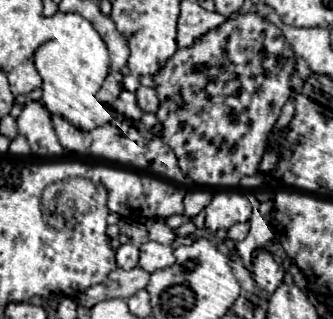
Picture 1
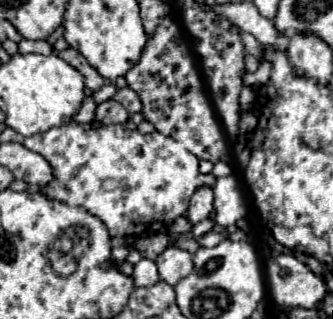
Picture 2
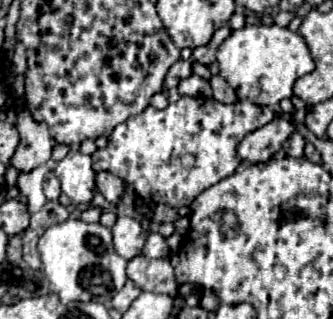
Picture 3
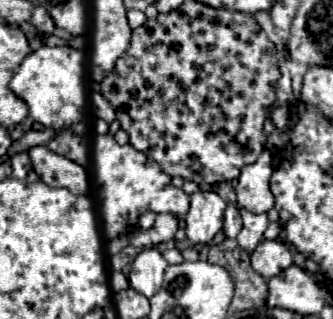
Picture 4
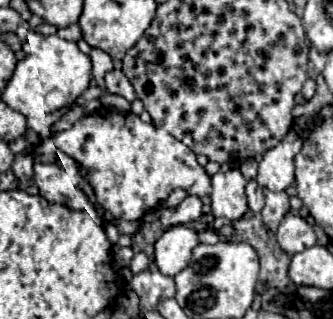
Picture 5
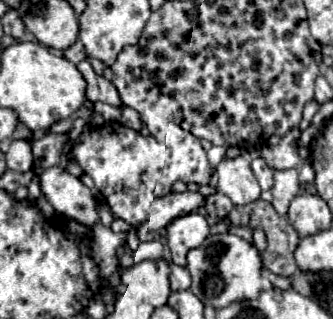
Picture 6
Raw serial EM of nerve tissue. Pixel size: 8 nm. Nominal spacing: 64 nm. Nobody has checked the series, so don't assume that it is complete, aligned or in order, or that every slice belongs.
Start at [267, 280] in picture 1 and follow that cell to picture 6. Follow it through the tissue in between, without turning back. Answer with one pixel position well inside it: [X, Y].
[309, 215]

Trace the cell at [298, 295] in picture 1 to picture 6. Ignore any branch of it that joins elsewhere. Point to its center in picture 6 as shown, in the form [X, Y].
[327, 251]

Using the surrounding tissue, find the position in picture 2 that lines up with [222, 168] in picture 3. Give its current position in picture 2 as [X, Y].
[74, 196]

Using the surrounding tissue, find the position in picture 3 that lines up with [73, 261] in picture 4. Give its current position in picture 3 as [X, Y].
[236, 236]

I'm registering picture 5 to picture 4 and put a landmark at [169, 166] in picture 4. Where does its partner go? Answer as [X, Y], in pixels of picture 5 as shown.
[196, 144]

